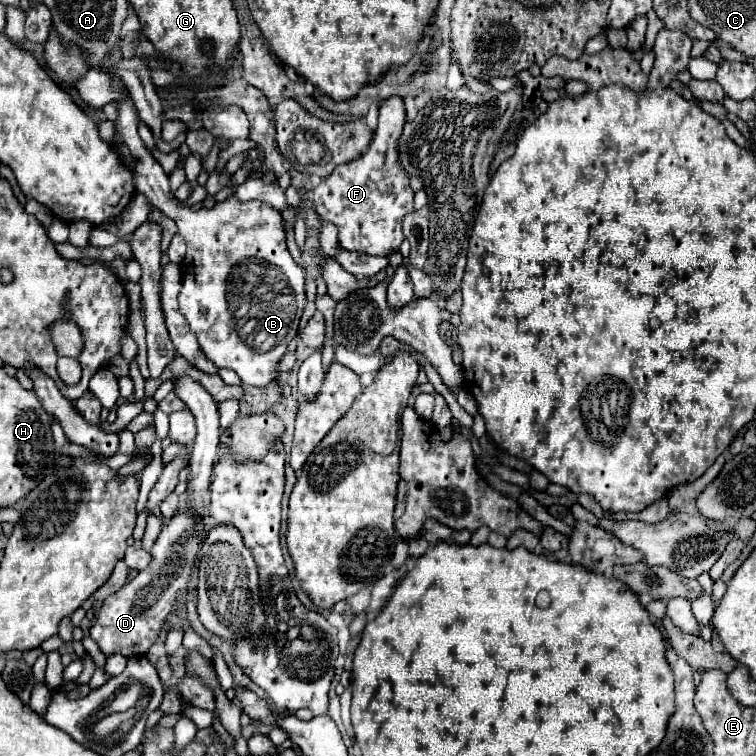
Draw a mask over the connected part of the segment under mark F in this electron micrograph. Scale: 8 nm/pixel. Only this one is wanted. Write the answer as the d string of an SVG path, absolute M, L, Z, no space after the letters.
M390 97L380 107L378 129L370 141L368 151L346 163L338 165L314 191L314 211L322 221L330 221L338 227L340 247L346 251L364 251L370 255L390 255L400 249L402 217L414 209L414 191L410 187L408 173L398 165L398 137L406 123L404 101Z

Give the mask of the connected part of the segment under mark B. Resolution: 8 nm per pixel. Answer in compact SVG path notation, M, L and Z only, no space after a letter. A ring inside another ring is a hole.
M132 99L120 101L118 119L114 121L116 131L124 137L128 149L138 155L138 163L134 167L134 183L136 191L144 193L152 207L156 207L162 215L170 217L178 225L178 233L184 237L188 251L180 265L184 281L182 281L182 293L178 295L178 305L182 315L188 319L190 329L196 333L204 353L218 365L232 369L240 375L244 385L256 385L264 387L270 381L278 379L278 365L282 357L286 355L288 343L298 333L298 323L306 305L304 295L304 271L294 263L290 257L290 251L286 247L286 231L284 231L284 219L280 211L270 207L264 201L240 201L234 193L222 201L216 203L212 209L190 209L188 205L180 205L178 199L172 197L168 175L162 171L158 161L148 153L144 147L140 135L138 135L138 113L132 103Z

